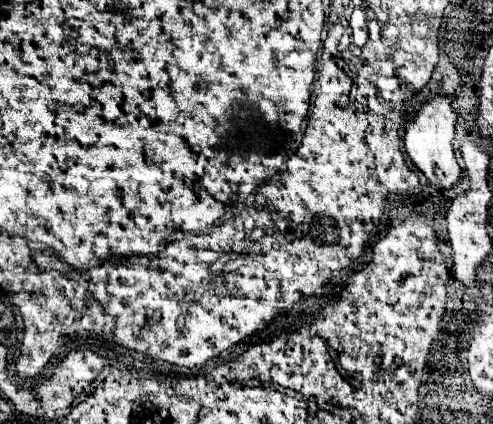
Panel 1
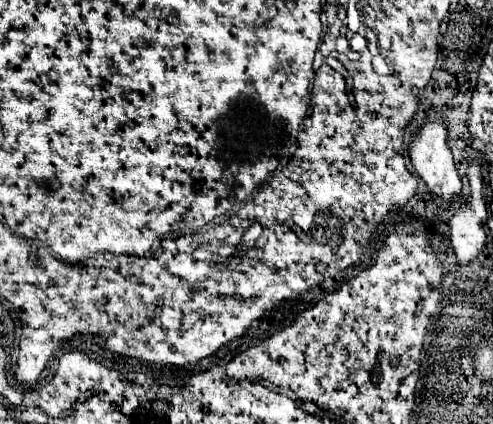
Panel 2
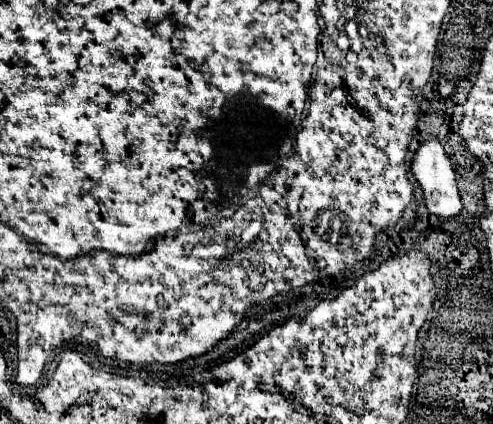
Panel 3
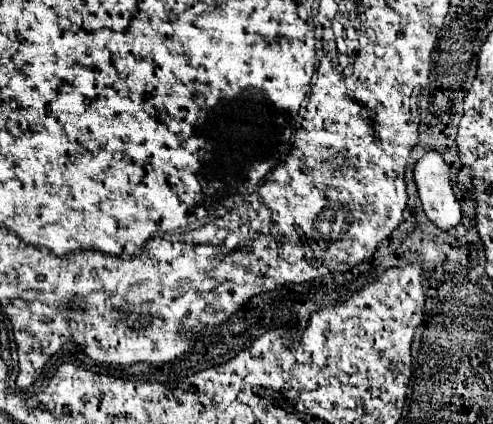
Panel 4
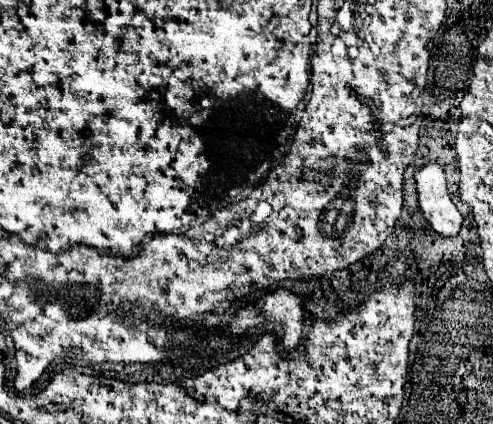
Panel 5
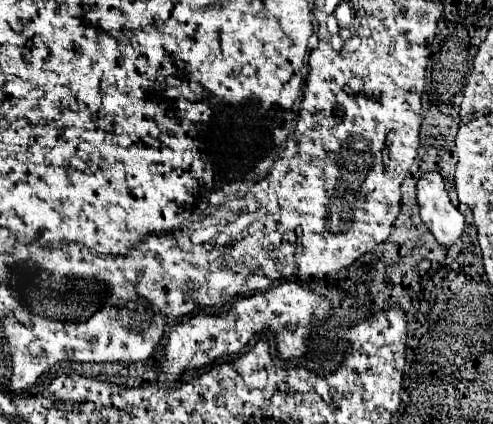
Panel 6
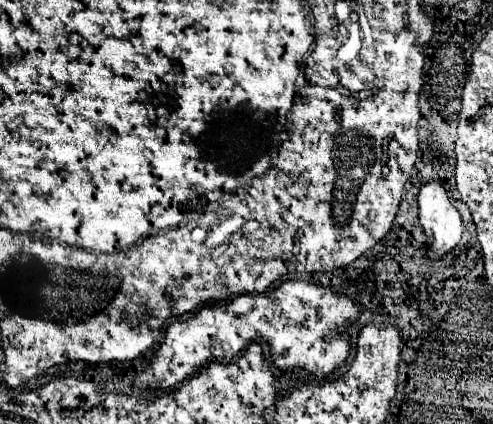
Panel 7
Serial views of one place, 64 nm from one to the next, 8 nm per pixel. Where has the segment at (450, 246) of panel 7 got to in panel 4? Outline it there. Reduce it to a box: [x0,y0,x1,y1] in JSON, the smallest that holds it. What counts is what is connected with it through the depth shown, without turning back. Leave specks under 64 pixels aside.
[414,150,462,230]

